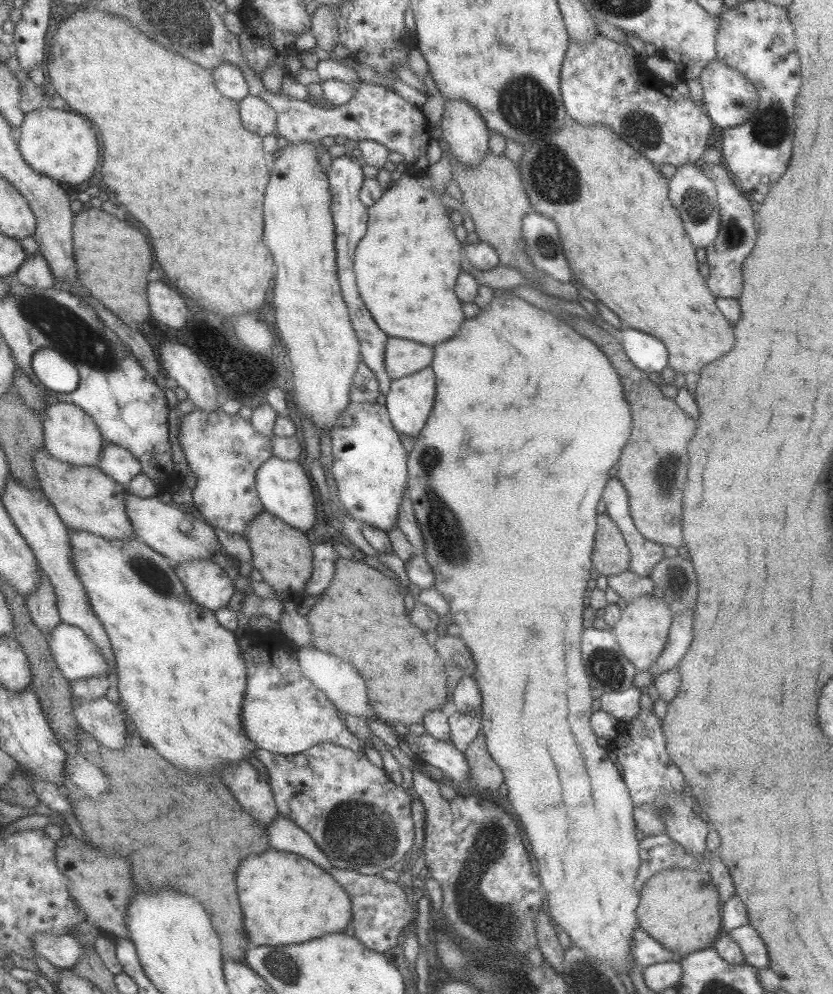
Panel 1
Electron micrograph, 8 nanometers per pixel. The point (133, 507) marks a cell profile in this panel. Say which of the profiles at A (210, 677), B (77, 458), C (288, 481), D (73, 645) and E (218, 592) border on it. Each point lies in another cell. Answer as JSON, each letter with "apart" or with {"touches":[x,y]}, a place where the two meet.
{"A":{"touches":[154,550]},"B":"apart","C":"apart","D":"apart","E":{"touches":[192,559]}}

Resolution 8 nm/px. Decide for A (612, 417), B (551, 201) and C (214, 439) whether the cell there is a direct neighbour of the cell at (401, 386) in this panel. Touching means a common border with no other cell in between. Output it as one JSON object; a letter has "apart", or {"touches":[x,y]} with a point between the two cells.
{"A":{"touches":[432,403]},"B":"apart","C":"apart"}

